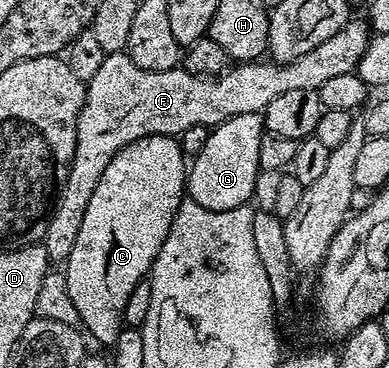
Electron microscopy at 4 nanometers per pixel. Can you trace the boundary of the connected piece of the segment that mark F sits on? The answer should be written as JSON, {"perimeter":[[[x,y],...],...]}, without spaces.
{"perimeter":[[[350,18],[338,30],[338,34],[334,34],[330,38],[326,38],[326,42],[318,42],[318,46],[314,46],[314,50],[309,50],[307,54],[302,54],[302,58],[294,58],[294,62],[289,64],[277,64],[275,62],[240,62],[235,66],[229,67],[227,70],[220,73],[219,76],[193,76],[192,73],[186,71],[182,66],[177,66],[172,69],[162,70],[155,72],[154,70],[144,70],[136,66],[131,58],[128,57],[123,51],[115,52],[112,55],[105,55],[104,61],[98,68],[97,72],[89,75],[86,80],[86,91],[84,93],[84,105],[80,111],[78,118],[78,126],[76,127],[76,145],[74,146],[74,158],[70,170],[66,174],[66,182],[60,187],[60,195],[56,197],[56,206],[52,210],[52,215],[48,217],[48,225],[46,226],[46,234],[43,238],[43,246],[48,255],[49,261],[67,262],[70,258],[70,250],[74,250],[74,241],[78,239],[78,229],[82,226],[82,217],[86,214],[86,206],[90,202],[90,194],[94,194],[94,186],[98,186],[98,178],[102,178],[102,170],[106,170],[106,166],[110,166],[110,162],[114,158],[114,154],[118,154],[118,150],[122,150],[126,146],[130,146],[130,142],[138,142],[138,138],[146,138],[147,136],[175,136],[179,137],[180,134],[190,127],[194,126],[215,126],[229,120],[231,116],[238,114],[250,114],[251,112],[263,113],[266,106],[270,106],[270,102],[274,102],[274,98],[278,98],[278,94],[286,94],[286,90],[317,90],[324,82],[329,81],[330,78],[337,77],[338,74],[350,74],[356,71],[356,66],[362,54],[366,52],[366,46],[370,39],[370,28],[367,23],[364,24],[356,18]]]}

